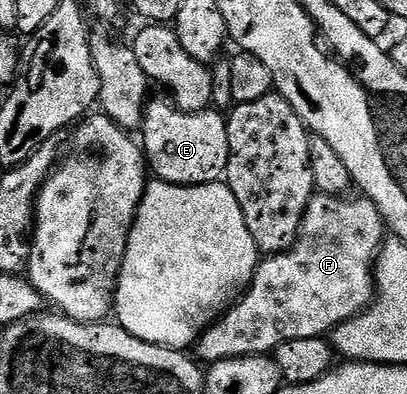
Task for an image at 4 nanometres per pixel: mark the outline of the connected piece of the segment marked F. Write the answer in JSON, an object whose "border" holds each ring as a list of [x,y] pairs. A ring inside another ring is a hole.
{"border":[[[315,194],[312,197],[302,219],[297,242],[286,252],[267,255],[254,271],[254,281],[241,299],[198,337],[196,356],[199,361],[264,356],[273,353],[284,342],[292,342],[296,338],[326,336],[369,306],[375,293],[374,262],[383,240],[387,239],[388,229],[382,215],[367,196],[358,194],[355,197],[355,200],[348,200],[345,195]]]}

